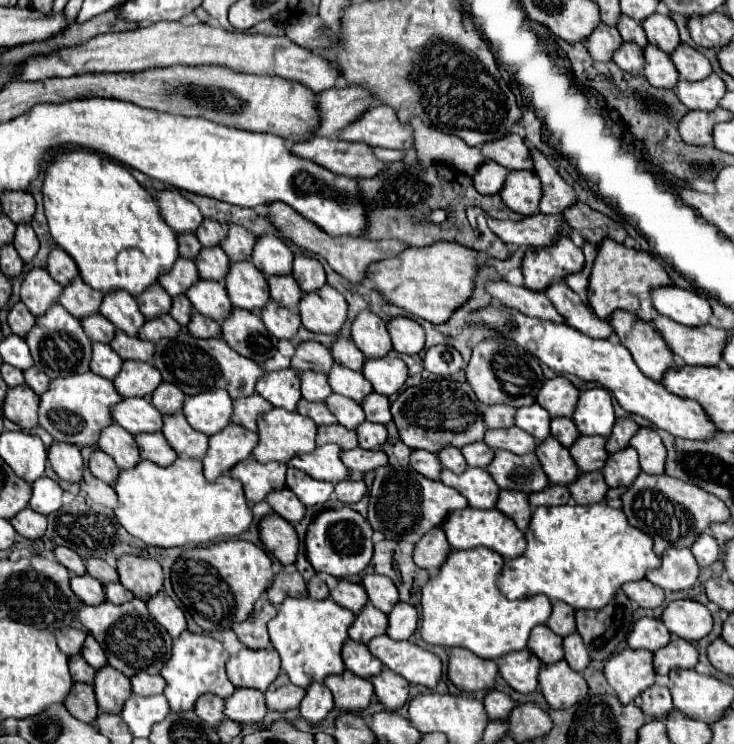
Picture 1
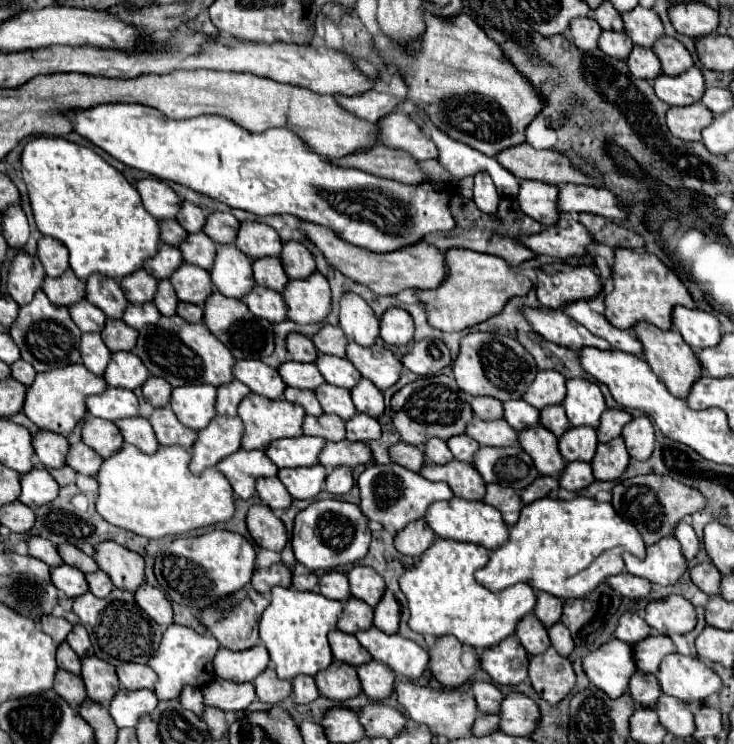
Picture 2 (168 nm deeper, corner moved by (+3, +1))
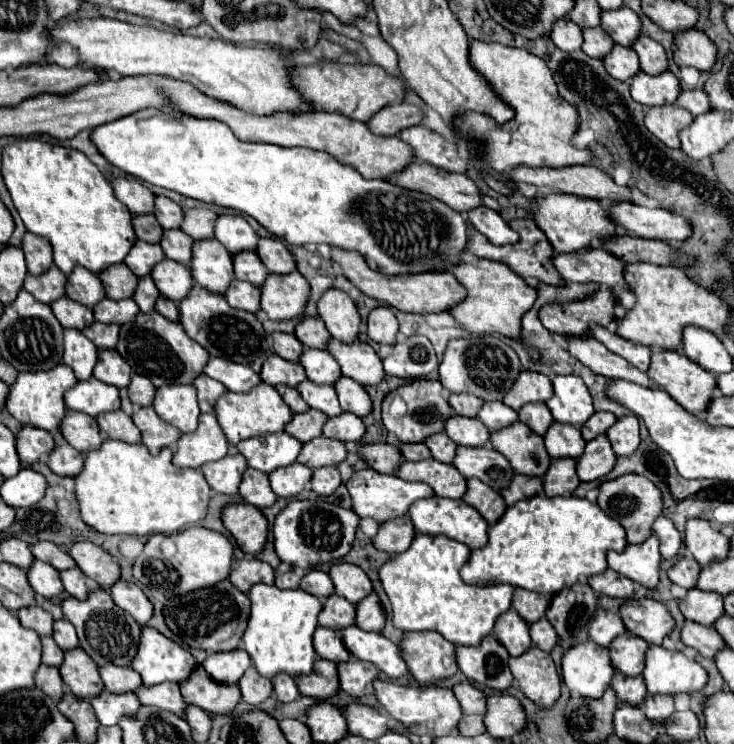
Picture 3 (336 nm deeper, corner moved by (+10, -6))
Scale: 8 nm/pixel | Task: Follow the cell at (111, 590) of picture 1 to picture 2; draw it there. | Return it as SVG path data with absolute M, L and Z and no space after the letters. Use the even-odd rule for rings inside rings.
M95 571L95 573L89 573L85 577L87 577L87 583L89 583L89 591L95 597L107 597L115 589L113 583L109 581L109 575L105 575L103 571Z

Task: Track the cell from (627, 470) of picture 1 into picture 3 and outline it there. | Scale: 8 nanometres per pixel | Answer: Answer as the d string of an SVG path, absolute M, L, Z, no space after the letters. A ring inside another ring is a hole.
M602 434L586 442L582 456L576 460L576 472L580 480L590 482L606 476L614 468L614 464L616 464L616 454L610 446L610 440Z

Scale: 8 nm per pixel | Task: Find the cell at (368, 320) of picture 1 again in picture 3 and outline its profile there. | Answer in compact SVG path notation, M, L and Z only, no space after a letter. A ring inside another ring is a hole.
M330 288L318 300L318 316L324 320L328 332L350 344L358 338L360 332L360 314L352 298L336 288Z

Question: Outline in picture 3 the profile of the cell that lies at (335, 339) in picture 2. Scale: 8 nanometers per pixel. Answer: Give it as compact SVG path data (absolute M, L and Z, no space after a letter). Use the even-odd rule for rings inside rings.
M302 318L294 330L296 338L308 348L326 348L330 340L330 332L322 324L320 318Z

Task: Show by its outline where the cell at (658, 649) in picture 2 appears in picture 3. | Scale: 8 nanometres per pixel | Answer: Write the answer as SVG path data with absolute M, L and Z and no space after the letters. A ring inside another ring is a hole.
M624 632L608 646L612 668L626 676L638 676L644 670L646 648L648 644L642 638L634 636L632 632Z

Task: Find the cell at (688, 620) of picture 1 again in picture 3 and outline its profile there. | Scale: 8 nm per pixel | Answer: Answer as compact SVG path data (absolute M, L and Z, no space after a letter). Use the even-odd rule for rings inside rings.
M652 598L626 600L620 606L620 618L626 630L646 640L648 644L662 644L662 638L668 636L674 628L674 620L666 606Z

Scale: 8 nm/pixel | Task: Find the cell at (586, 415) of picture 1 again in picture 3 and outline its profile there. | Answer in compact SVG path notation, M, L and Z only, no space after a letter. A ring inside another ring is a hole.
M556 376L552 378L554 396L546 402L554 420L582 426L592 414L592 398L580 376Z

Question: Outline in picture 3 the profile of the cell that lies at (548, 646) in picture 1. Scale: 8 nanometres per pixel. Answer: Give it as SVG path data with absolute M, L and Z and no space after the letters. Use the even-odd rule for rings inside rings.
M514 610L498 616L498 624L494 624L494 636L510 652L510 656L520 656L532 646L528 624Z

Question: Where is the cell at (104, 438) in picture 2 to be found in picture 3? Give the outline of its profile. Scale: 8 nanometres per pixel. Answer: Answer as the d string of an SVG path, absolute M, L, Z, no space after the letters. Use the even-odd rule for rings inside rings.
M66 410L66 416L60 424L60 432L64 440L82 454L96 450L102 444L102 434L96 420L92 416L86 416L84 412L80 414Z

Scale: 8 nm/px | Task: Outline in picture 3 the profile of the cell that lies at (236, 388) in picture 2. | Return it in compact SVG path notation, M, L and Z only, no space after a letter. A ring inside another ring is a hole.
M198 374L194 378L194 382L196 382L196 390L198 390L200 410L214 414L214 402L226 392L226 388L222 384L218 384L218 380L210 380L210 376L206 376L206 374Z

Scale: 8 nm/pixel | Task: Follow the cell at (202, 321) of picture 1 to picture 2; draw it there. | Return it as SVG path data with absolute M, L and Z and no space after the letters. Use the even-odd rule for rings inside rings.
M179 301L177 305L177 315L189 323L203 323L203 309L193 305L193 303L185 303L185 301Z

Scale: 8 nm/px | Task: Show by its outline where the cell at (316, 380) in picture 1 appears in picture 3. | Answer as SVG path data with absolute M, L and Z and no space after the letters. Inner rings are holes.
M278 354L268 356L268 360L262 366L262 382L270 384L270 386L278 386L278 384L286 384L286 386L298 386L302 380L306 380L306 372L298 362L288 362L284 358L280 358Z

